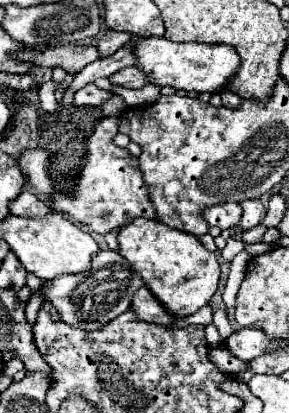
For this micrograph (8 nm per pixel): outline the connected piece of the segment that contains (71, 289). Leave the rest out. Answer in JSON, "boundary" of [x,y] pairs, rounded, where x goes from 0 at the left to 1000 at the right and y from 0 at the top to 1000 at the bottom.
{"boundary":[[[346,608],[318,632],[325,637],[304,661],[194,671],[145,695],[145,724],[173,729],[201,748],[215,777],[235,777],[235,787],[263,787],[270,797],[304,801],[346,797],[353,787],[429,758],[450,743],[471,700],[498,690],[478,656],[408,608]]]}

